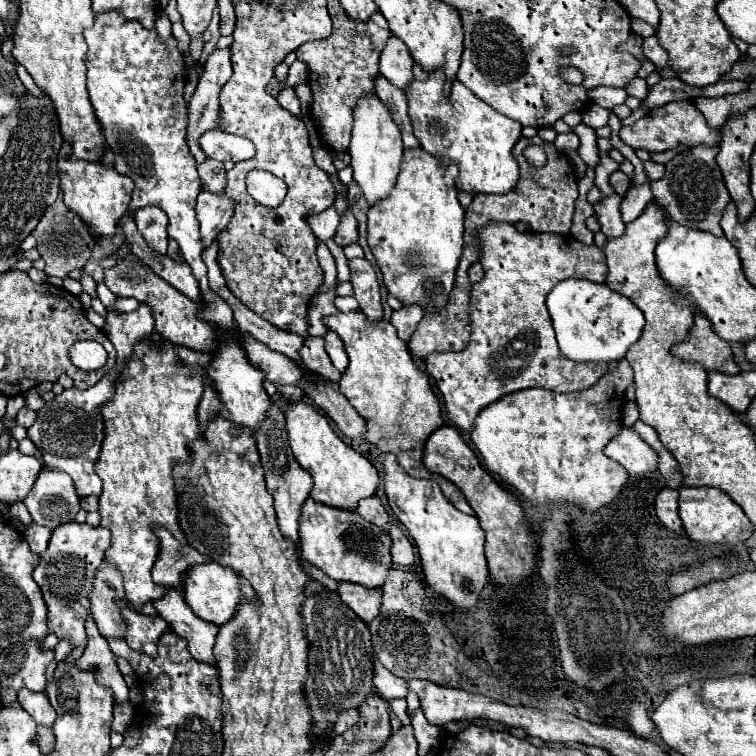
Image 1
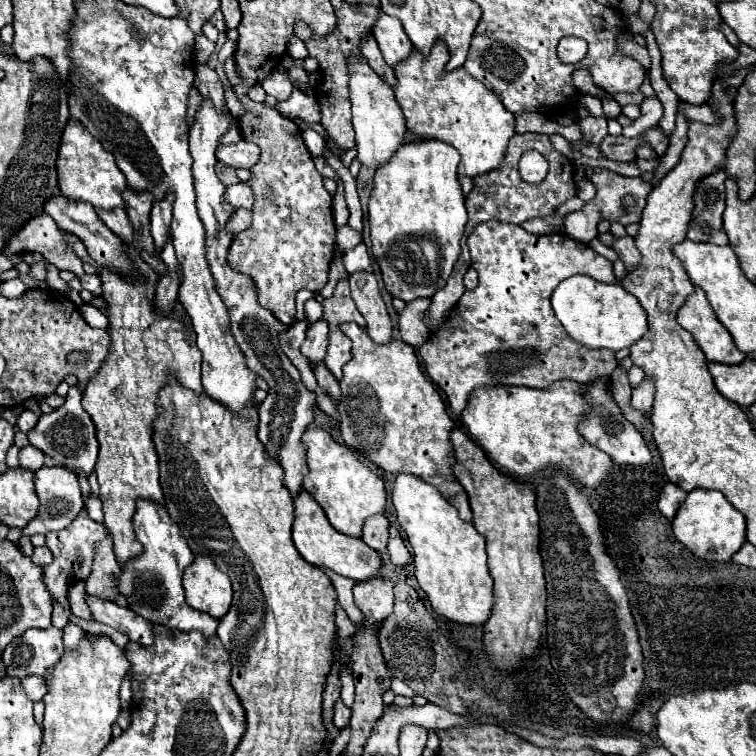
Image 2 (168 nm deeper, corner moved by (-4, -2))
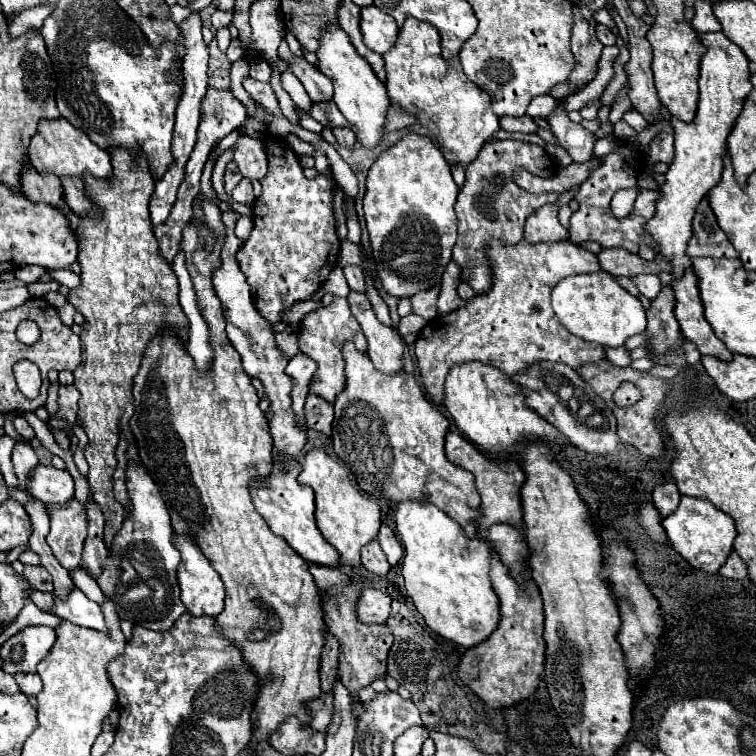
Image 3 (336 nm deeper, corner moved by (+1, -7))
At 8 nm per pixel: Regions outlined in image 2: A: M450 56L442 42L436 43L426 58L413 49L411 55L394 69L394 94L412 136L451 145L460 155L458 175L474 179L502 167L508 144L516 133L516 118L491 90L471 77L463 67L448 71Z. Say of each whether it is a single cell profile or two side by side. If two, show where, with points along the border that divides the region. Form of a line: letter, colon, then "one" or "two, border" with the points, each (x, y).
A: one

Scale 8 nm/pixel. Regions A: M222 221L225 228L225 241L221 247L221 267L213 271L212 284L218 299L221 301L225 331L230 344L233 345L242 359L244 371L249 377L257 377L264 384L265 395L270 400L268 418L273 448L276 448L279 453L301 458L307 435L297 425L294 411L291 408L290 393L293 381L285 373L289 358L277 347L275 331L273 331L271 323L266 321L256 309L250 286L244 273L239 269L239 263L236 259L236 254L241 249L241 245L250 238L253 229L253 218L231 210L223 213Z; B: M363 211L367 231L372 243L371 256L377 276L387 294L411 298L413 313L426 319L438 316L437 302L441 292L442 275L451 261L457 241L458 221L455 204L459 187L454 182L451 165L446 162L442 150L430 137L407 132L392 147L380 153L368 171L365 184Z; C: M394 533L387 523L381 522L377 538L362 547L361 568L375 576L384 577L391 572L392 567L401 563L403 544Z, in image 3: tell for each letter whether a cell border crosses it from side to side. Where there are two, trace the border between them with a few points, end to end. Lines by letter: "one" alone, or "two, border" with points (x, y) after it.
A: two, border (239, 214), (234, 225), (234, 234), (242, 243)
B: two, border (440, 286), (435, 284), (425, 288), (418, 291), (411, 298)
C: two, border (377, 538), (379, 547), (391, 567)

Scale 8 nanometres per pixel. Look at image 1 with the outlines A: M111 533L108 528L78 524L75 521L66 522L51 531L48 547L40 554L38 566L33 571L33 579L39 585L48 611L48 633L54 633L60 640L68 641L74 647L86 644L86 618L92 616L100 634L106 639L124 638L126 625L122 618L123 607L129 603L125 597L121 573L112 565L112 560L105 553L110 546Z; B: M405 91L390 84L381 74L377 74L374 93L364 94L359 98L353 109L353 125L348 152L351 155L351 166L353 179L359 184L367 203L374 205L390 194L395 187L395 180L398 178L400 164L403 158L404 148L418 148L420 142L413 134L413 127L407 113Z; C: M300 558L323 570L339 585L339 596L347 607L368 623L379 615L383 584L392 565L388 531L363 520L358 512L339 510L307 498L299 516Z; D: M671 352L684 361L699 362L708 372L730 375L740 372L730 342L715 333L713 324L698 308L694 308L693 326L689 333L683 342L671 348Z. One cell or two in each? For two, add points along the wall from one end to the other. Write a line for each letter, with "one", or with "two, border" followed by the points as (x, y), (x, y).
A: two, border (105, 556), (94, 572), (93, 588), (89, 593), (90, 615)
B: two, border (373, 93), (390, 111), (392, 120), (400, 131), (404, 147)
C: two, border (338, 583), (340, 581), (350, 581), (367, 587), (381, 587)
D: one

